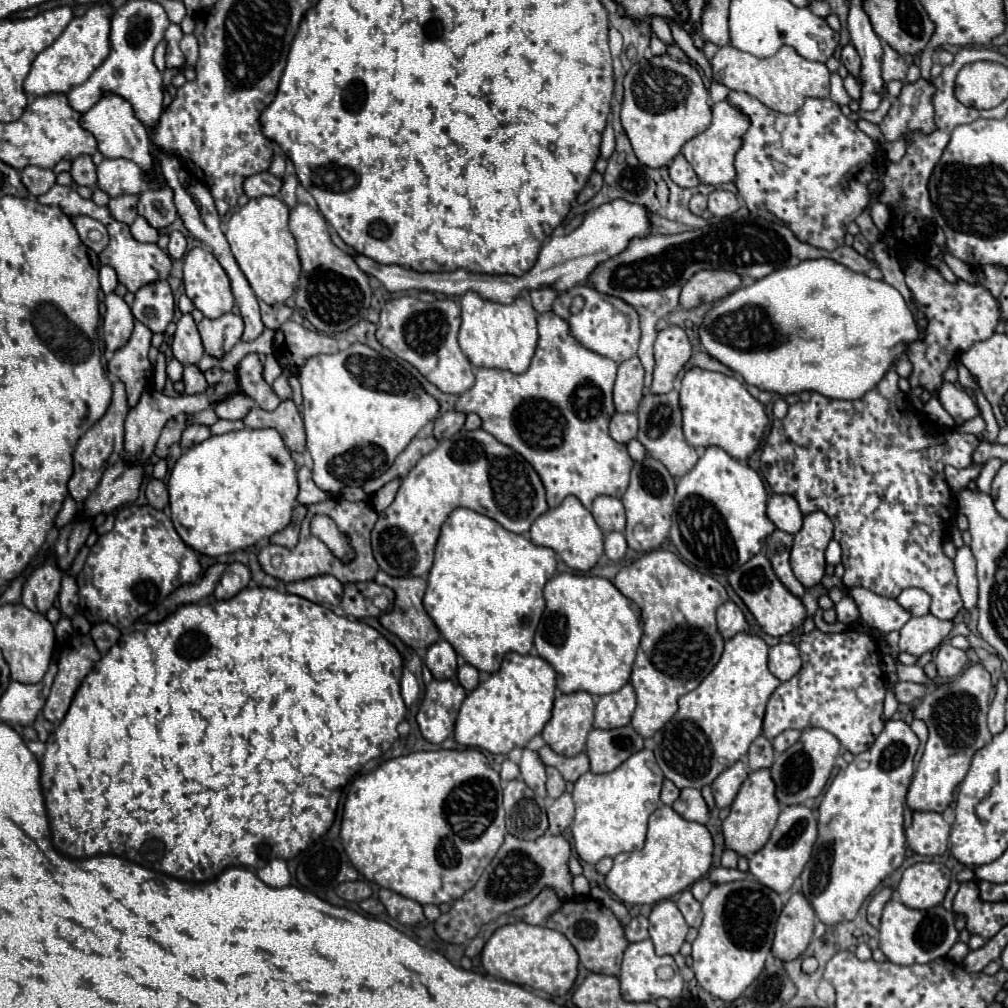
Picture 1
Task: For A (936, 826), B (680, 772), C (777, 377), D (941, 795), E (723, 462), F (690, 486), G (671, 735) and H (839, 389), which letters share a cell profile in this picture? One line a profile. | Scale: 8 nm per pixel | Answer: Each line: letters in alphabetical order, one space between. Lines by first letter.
A
B G
C H
D
E F

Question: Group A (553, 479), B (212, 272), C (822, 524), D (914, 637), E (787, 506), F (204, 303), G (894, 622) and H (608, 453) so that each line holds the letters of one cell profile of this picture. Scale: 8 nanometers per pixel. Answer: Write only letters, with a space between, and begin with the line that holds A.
A H
B F
C
D
E
G

